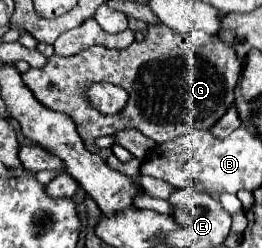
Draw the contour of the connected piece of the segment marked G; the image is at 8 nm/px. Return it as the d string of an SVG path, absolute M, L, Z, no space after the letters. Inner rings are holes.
M153 25L153 27L149 27L149 33L145 35L145 39L141 43L131 43L123 51L111 51L101 45L95 45L95 47L85 49L79 55L71 55L71 57L51 55L47 59L45 67L29 69L27 73L23 73L23 83L33 91L33 95L45 107L67 113L75 121L77 133L83 137L83 141L91 141L101 135L111 135L125 127L135 127L143 135L153 139L155 143L165 143L191 129L209 129L225 115L227 107L233 105L233 99L235 99L233 87L239 79L241 63L239 63L235 51L231 49L231 45L229 45L229 49L225 45L227 43L217 41L217 39L213 39L213 43L211 43L211 35L201 33L201 31L179 33L165 25ZM93 83L113 83L113 85L127 89L129 99L127 99L125 109L107 117L105 113L99 113L95 107L91 107L91 103L87 101L87 89Z

